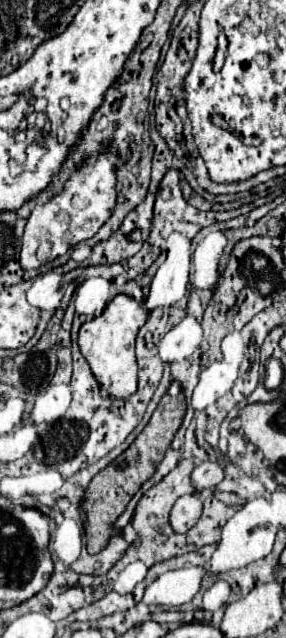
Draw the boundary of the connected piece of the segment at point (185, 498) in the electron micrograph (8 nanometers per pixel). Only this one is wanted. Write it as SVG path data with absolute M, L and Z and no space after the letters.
M182 495L170 513L170 525L176 533L186 533L192 529L202 515L202 501L198 495Z

